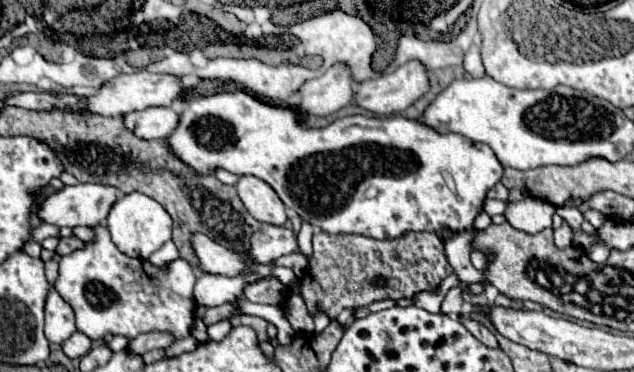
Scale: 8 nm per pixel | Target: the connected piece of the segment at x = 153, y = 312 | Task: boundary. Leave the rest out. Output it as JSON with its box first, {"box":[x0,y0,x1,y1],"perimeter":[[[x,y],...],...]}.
{"box":[54,225,196,341],"perimeter":[[[100,225],[92,231],[94,241],[84,243],[82,249],[76,249],[60,259],[60,275],[54,285],[60,297],[74,309],[78,331],[92,341],[102,339],[108,333],[138,337],[150,331],[172,331],[176,339],[190,335],[196,311],[196,275],[192,265],[178,257],[162,267],[156,267],[148,259],[128,257],[118,251],[106,227]]]}

